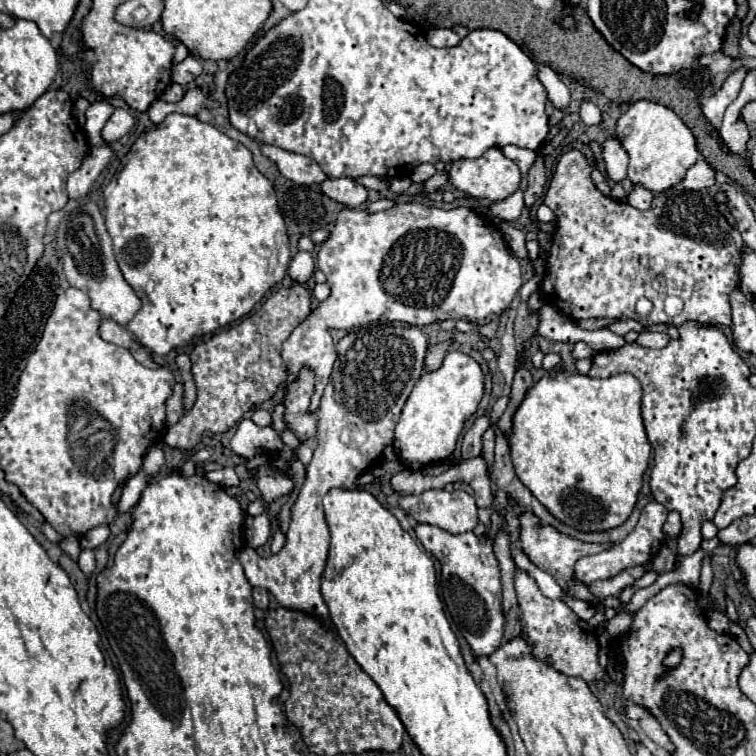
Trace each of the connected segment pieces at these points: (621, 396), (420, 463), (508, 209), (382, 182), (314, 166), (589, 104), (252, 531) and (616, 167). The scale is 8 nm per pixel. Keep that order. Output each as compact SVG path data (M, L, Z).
M558 369L558 371L550 371L548 375L544 375L538 383L534 383L528 389L522 405L514 413L512 433L508 435L514 471L520 477L520 481L534 493L534 497L562 523L576 527L580 531L606 531L606 529L622 525L630 517L634 503L636 503L636 497L638 497L638 491L642 487L642 475L648 469L648 461L650 461L650 443L646 439L642 417L640 417L640 399L642 399L642 387L640 387L638 379L630 373L620 373L620 375L612 375L608 379L598 379L598 377L568 373L566 369Z
M448 351L440 369L422 373L402 409L402 417L396 425L394 437L400 463L406 469L418 471L426 465L446 461L456 449L456 441L464 427L464 421L476 413L482 395L484 373L476 359L462 351Z
M518 189L514 195L510 195L504 201L496 201L492 205L494 215L498 215L504 221L516 221L520 217L520 211L524 207L524 199L522 199L522 189Z
M360 177L356 181L360 181L366 189L374 189L374 191L382 191L382 189L388 187L388 179L386 177Z
M262 145L262 153L278 167L278 171L298 183L298 185L314 185L314 183L322 183L326 179L326 175L320 171L318 163L310 157L304 155L296 155L272 145Z
M584 99L580 105L580 119L584 125L598 125L602 121L602 113L594 101Z
M266 513L258 515L258 517L250 517L246 523L244 523L244 539L246 539L246 545L256 549L260 545L264 545L270 537L270 519Z
M610 139L604 143L604 163L606 163L606 175L608 181L612 183L620 183L622 179L626 179L626 169L628 169L628 155L622 149L622 145L618 143L618 139Z

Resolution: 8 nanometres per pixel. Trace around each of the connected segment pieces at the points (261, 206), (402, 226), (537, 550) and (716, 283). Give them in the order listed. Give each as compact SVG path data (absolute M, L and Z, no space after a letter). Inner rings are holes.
M172 113L162 123L136 139L130 153L122 159L122 167L116 175L116 183L108 183L104 189L104 201L106 201L106 227L114 241L114 255L118 261L118 267L128 281L128 285L140 295L142 309L136 313L136 317L126 325L126 329L134 335L134 341L146 347L150 353L156 355L168 355L172 349L186 347L194 339L214 333L220 327L226 327L244 315L248 315L254 305L262 301L262 297L284 279L288 263L290 263L290 249L288 249L288 235L284 219L278 211L278 201L272 189L272 183L254 167L252 153L238 141L232 141L218 129L214 129L208 123L200 123L192 115L180 115Z
M398 203L372 215L362 209L342 209L338 213L334 231L320 247L318 269L324 271L332 293L316 311L312 311L306 321L294 329L294 333L282 345L282 359L292 375L298 377L302 369L314 371L314 393L308 407L310 413L318 409L320 397L330 381L330 373L338 357L328 330L330 327L353 329L369 323L390 321L422 327L444 319L464 319L474 325L486 325L498 319L510 307L512 299L522 287L520 263L510 253L502 233L494 225L486 223L468 207L440 209L424 203Z
M532 511L520 513L518 519L520 519L520 543L522 543L522 551L528 555L528 559L534 565L538 565L542 571L550 573L560 587L566 587L568 581L576 581L574 565L576 565L576 561L580 557L612 549L612 545L614 545L614 543L584 543L580 539L572 539L570 535L560 533L556 527L544 525Z
M568 151L558 161L556 173L546 191L544 203L558 217L558 227L546 263L546 275L540 285L546 303L560 309L572 321L614 317L636 319L642 325L672 323L678 327L684 321L698 321L716 327L730 325L732 315L728 295L738 287L740 281L738 269L744 241L740 233L730 227L728 221L718 213L714 199L710 195L700 195L694 191L668 189L664 195L654 199L656 203L648 211L638 211L628 203L604 197L594 187L590 171L592 165L580 151ZM642 297L654 305L646 317L640 317L636 313L636 303Z

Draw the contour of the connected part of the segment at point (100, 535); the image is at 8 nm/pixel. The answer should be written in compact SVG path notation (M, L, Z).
M99 525L80 537L80 546L82 549L96 549L108 540L110 533L109 525Z

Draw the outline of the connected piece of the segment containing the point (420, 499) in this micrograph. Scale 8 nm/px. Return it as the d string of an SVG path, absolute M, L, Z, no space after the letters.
M424 491L420 495L402 495L398 505L418 523L436 525L448 533L472 531L478 523L474 497L466 491Z

